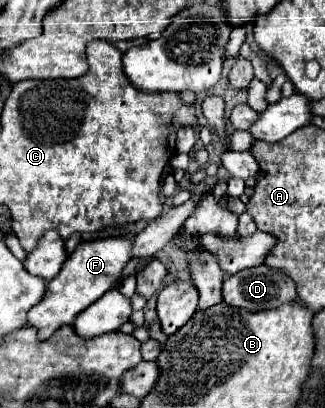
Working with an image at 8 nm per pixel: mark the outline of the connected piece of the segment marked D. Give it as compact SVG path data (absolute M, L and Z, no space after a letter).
M261 264L227 276L223 282L223 300L229 306L257 312L297 300L297 290L285 272Z

